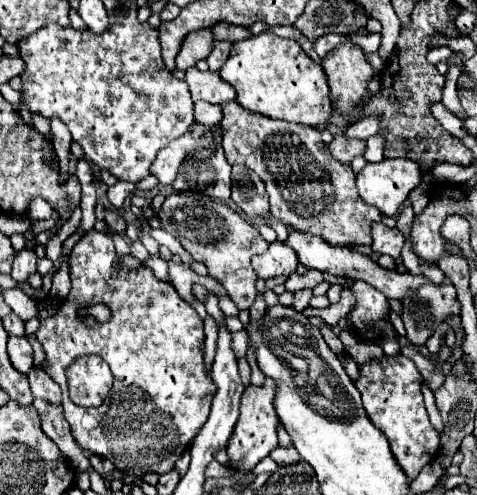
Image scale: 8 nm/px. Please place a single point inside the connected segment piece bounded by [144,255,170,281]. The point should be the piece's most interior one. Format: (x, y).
(159, 266)

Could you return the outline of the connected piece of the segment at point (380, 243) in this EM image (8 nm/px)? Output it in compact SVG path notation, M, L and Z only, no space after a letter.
M372 223L372 239L372 251L380 255L390 255L392 259L400 257L404 235L398 229L390 229L384 223Z

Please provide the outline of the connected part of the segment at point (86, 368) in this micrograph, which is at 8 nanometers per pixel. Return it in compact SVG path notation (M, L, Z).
M80 357L68 373L70 399L84 408L100 407L112 389L112 371L102 357Z

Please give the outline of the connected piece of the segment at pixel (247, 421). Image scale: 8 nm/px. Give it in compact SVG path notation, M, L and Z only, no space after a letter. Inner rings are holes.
M266 379L264 387L246 387L244 397L240 399L240 417L236 421L236 429L232 431L232 437L228 439L226 453L228 453L228 465L232 473L250 473L266 455L270 455L272 449L278 447L278 435L276 435L276 425L278 415L272 407L272 397L274 397L274 381Z

